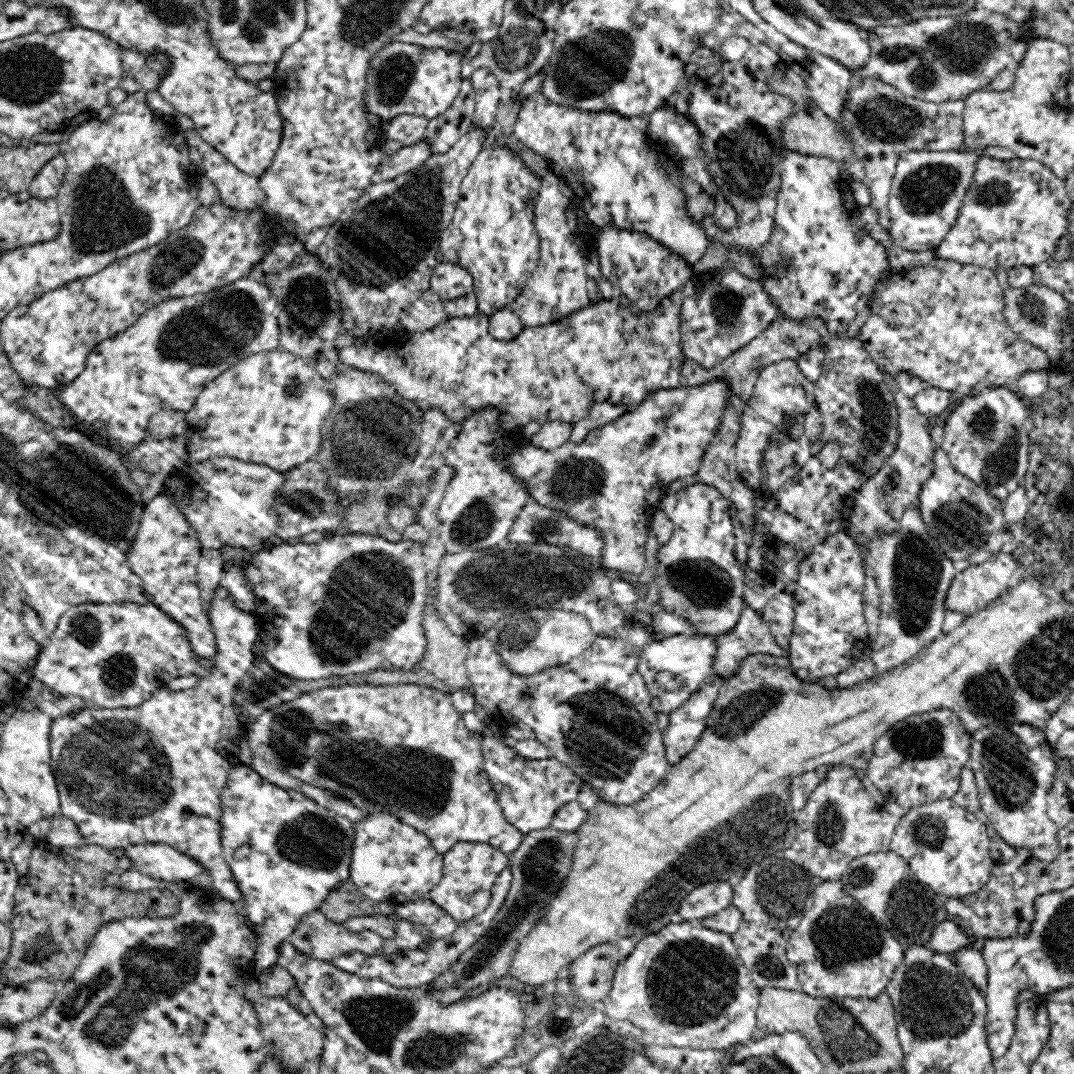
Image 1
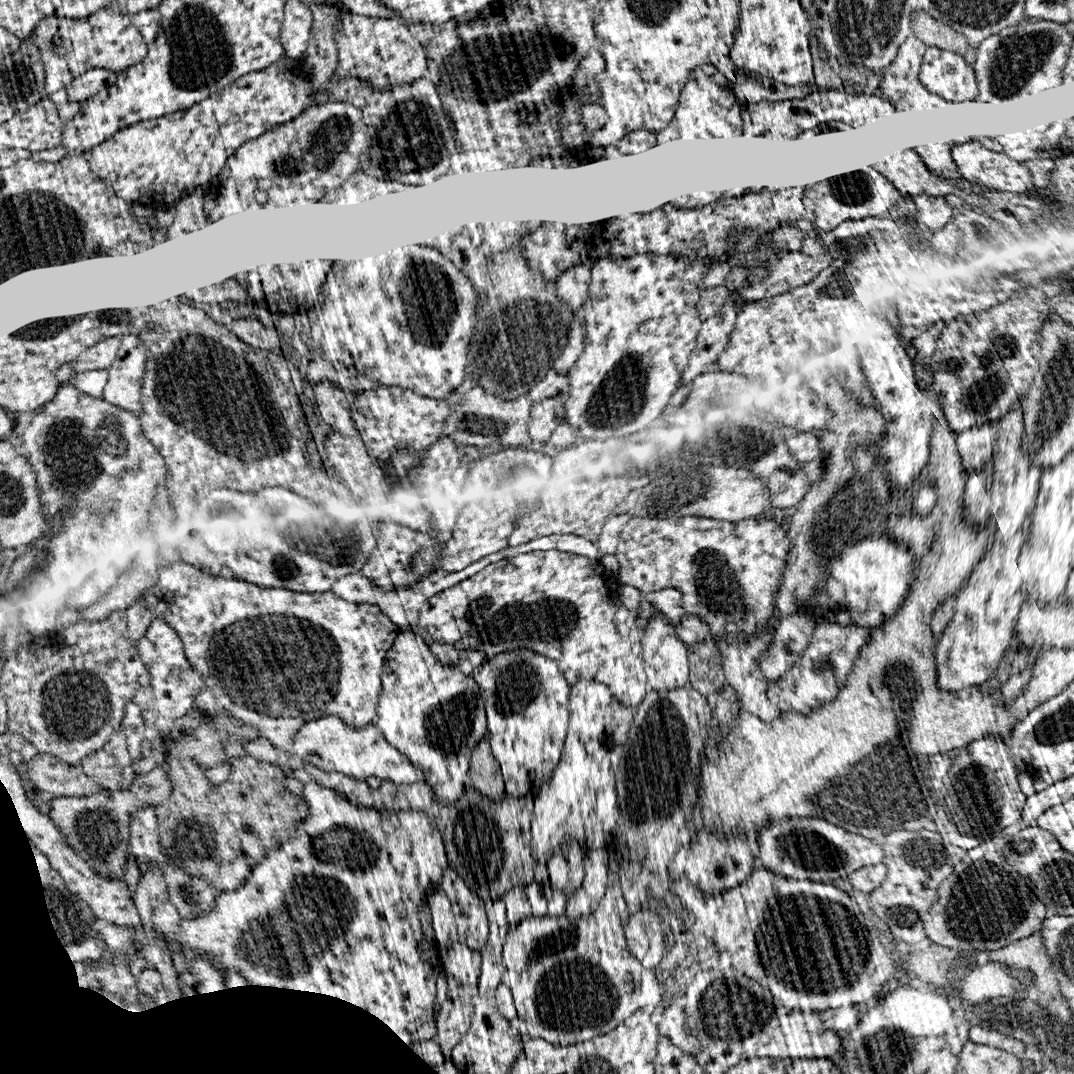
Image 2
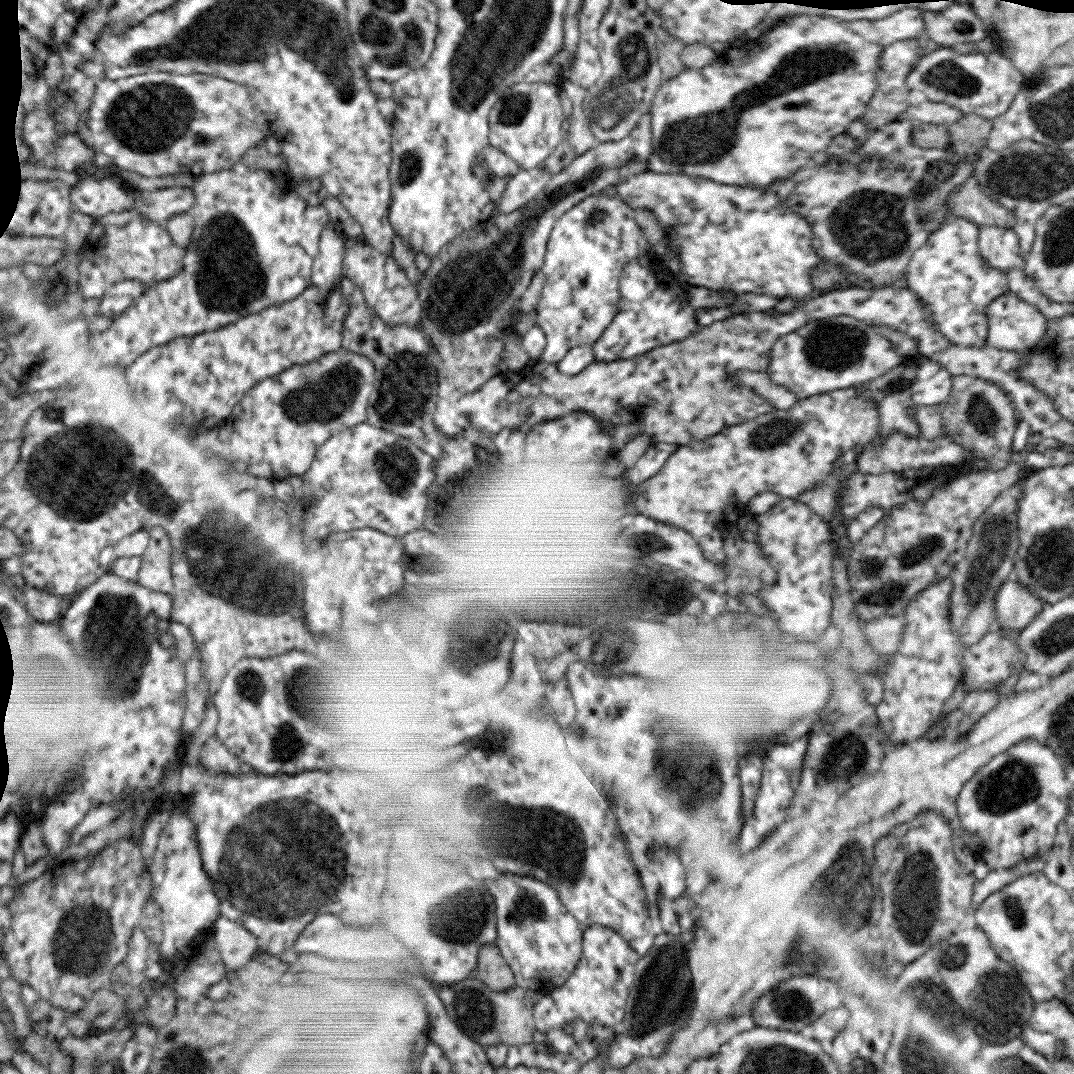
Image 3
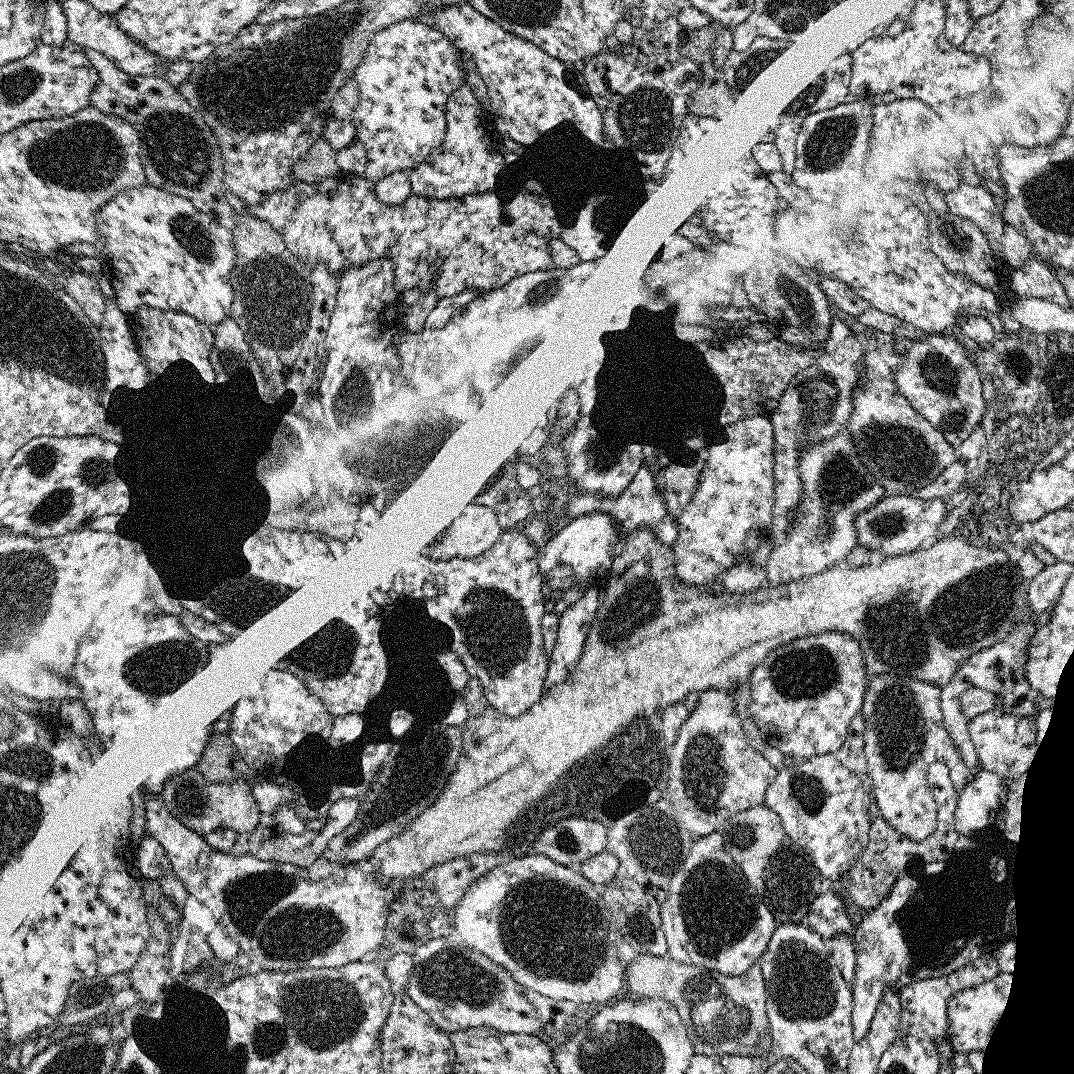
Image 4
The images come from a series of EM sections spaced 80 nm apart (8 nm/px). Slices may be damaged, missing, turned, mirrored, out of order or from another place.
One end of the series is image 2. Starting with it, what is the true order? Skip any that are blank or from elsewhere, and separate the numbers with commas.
2, 3, 4, 1

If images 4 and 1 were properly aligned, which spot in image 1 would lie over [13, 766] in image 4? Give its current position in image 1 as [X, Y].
[168, 934]

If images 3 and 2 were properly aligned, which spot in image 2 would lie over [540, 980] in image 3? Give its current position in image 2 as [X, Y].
[532, 777]

